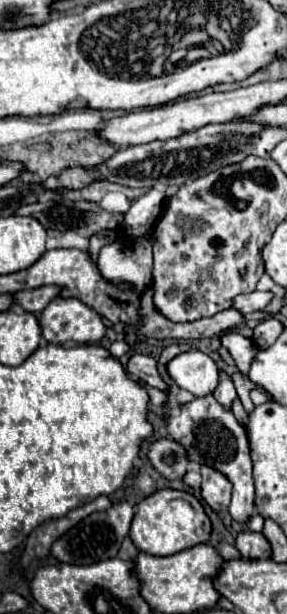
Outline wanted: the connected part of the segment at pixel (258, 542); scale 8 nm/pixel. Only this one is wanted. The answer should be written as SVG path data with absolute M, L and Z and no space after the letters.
M243 531L235 539L235 547L245 559L269 559L271 557L271 545L261 533Z

